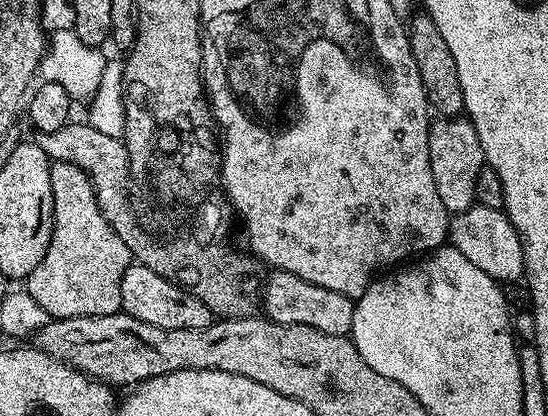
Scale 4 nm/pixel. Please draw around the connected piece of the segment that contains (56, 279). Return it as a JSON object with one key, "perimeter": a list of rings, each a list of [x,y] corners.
{"perimeter":[[[73,162],[51,165],[53,231],[47,252],[27,279],[27,289],[50,319],[107,316],[121,310],[121,285],[131,264],[129,249],[107,224],[93,185],[82,166]]]}

